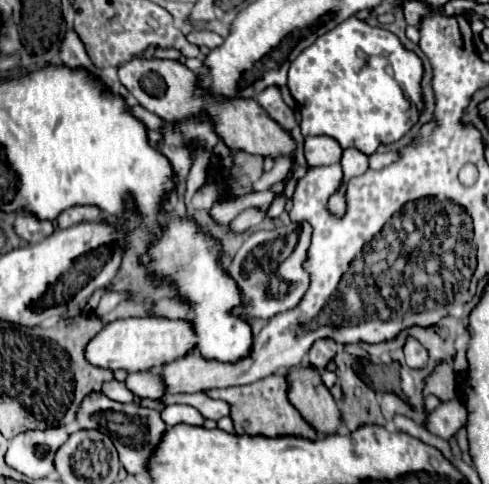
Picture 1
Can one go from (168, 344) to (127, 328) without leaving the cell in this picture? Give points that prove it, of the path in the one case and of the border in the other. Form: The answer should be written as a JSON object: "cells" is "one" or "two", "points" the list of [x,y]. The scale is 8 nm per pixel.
{"cells":"one","points":[[148,338]]}

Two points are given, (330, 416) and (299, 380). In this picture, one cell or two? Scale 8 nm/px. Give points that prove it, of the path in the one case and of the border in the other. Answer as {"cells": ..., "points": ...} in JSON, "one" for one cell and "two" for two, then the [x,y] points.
{"cells":"one","points":[[311,398]]}

